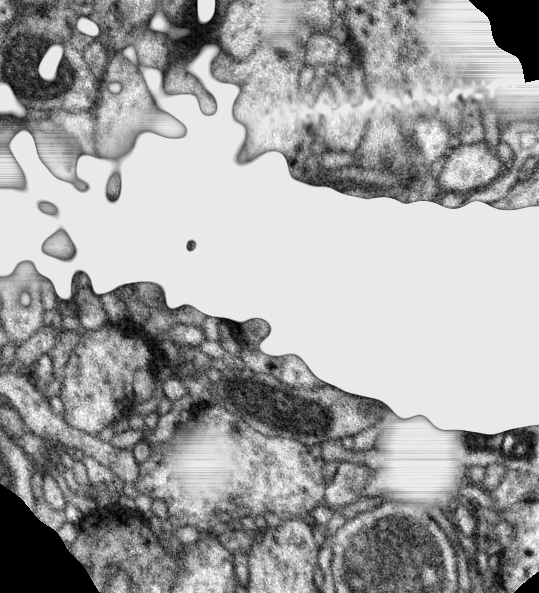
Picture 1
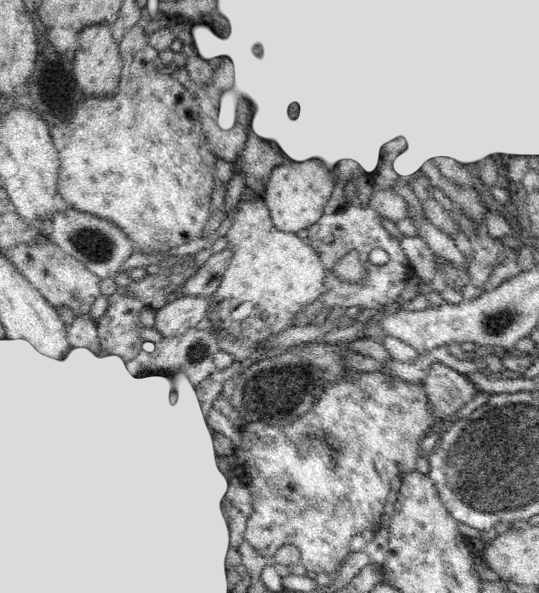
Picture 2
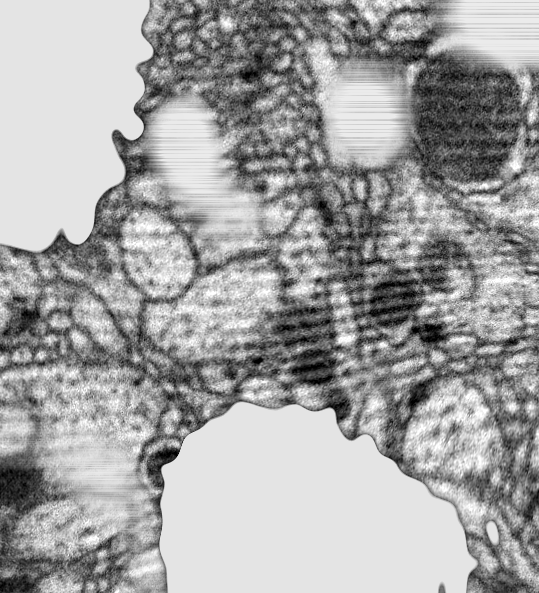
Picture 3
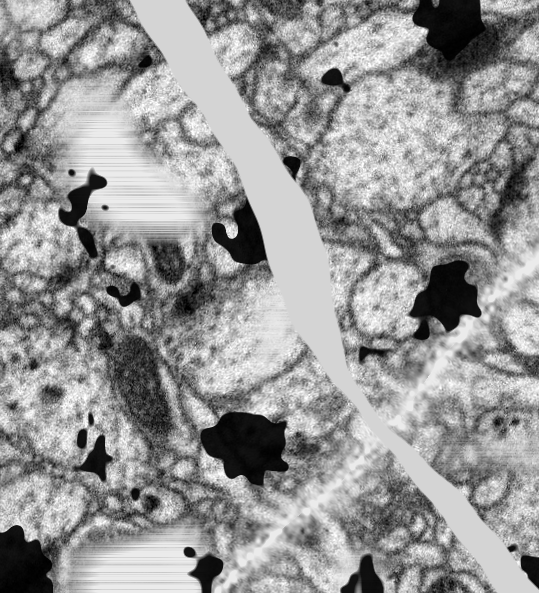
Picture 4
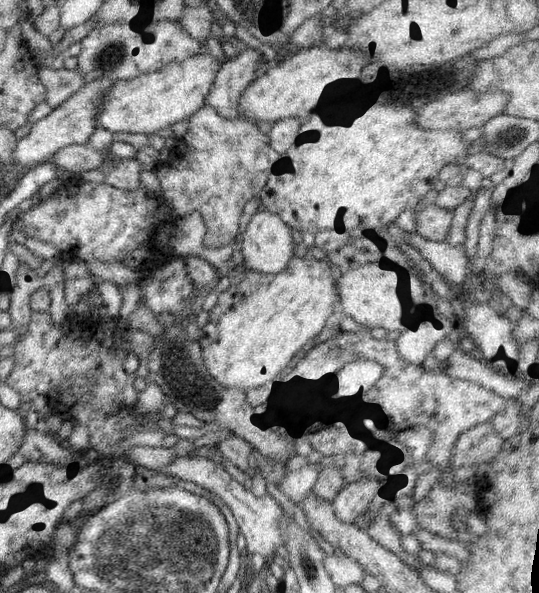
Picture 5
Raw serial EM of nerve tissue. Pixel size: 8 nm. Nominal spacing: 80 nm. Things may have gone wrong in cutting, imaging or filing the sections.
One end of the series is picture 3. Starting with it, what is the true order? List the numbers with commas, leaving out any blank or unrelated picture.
3, 2, 4, 1, 5

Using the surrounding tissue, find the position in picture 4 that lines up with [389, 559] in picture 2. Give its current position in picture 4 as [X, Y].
[3, 480]

